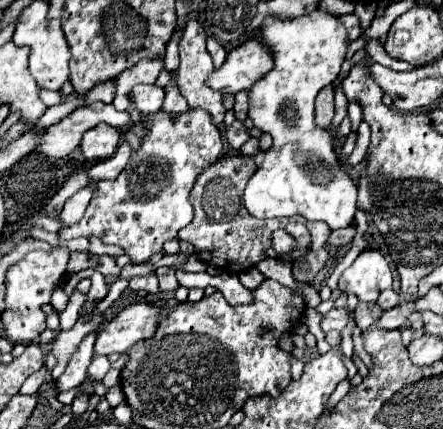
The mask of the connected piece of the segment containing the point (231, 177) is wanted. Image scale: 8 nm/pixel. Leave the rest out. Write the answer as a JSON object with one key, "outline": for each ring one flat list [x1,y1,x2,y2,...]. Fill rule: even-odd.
{"outline":[[225,155,209,169,205,169,193,187,191,203,195,209,193,221,179,231,179,239,191,241,197,251,197,259,219,267,229,273,243,273,249,267,255,267,259,261,267,259,267,249,273,245,271,235,275,229,281,229,285,223,285,231,295,239,295,251,309,251,311,237,305,227,305,219,301,215,285,217,285,219,257,219,249,215,243,205,243,189,249,177,257,171,257,165,251,157,245,155]]}

